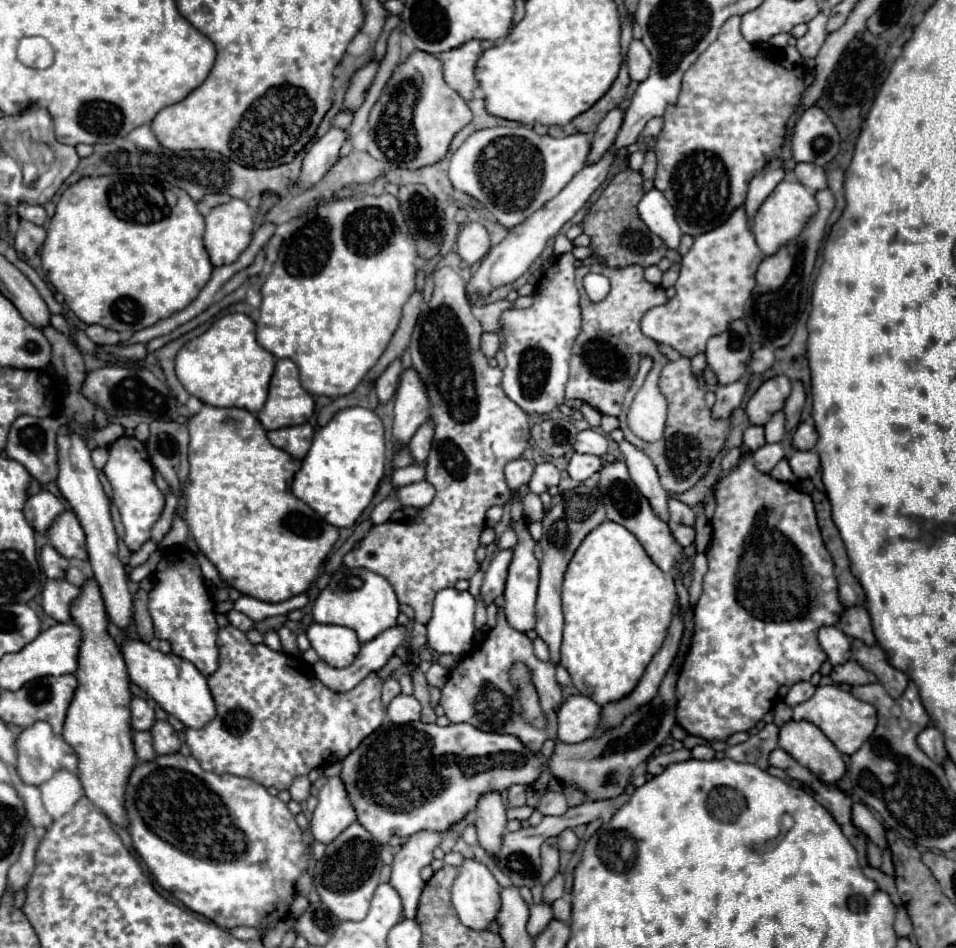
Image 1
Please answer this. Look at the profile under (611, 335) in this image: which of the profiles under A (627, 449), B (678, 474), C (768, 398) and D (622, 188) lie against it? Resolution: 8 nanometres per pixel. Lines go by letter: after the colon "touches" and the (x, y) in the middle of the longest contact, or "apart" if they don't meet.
A: apart
B: touches (621, 408)
C: apart
D: touches (625, 267)

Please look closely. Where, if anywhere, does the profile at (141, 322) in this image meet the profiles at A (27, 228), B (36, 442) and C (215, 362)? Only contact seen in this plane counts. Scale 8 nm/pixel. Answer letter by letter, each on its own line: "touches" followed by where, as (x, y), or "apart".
A: touches (44, 239)
B: apart
C: apart

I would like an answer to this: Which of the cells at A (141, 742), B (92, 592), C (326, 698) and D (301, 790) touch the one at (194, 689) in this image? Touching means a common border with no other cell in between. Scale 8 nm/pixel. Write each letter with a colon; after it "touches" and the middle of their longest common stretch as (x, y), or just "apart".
A: apart
B: touches (125, 664)
C: touches (215, 708)
D: apart

